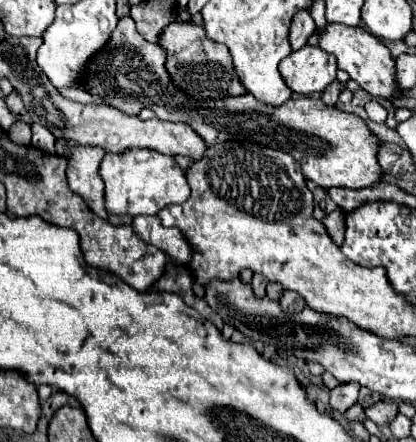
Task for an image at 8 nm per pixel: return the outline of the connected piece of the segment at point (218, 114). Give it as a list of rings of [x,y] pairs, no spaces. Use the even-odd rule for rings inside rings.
[[[124,17],[118,21],[118,25],[110,37],[110,43],[106,43],[106,47],[102,47],[102,51],[98,51],[98,55],[94,55],[94,59],[90,59],[90,63],[86,67],[86,75],[82,75],[80,89],[94,97],[100,97],[104,101],[104,105],[114,107],[114,109],[122,111],[124,115],[138,115],[142,109],[148,107],[156,113],[158,119],[188,123],[208,145],[214,145],[220,141],[244,141],[244,143],[258,143],[258,145],[264,145],[270,149],[286,151],[300,163],[304,177],[318,183],[324,189],[328,189],[328,187],[362,189],[362,187],[368,187],[368,185],[380,181],[380,175],[382,175],[378,159],[376,159],[380,141],[376,139],[376,135],[366,127],[366,123],[358,115],[344,113],[344,111],[336,109],[334,105],[326,105],[326,103],[322,103],[322,99],[314,99],[314,97],[288,99],[286,103],[282,103],[278,107],[258,103],[258,99],[254,99],[254,95],[250,95],[250,93],[238,95],[238,97],[226,97],[220,101],[218,99],[208,99],[208,101],[192,99],[190,95],[186,95],[172,83],[172,79],[166,71],[166,51],[160,45],[148,43],[136,31],[136,25],[130,17]]]

